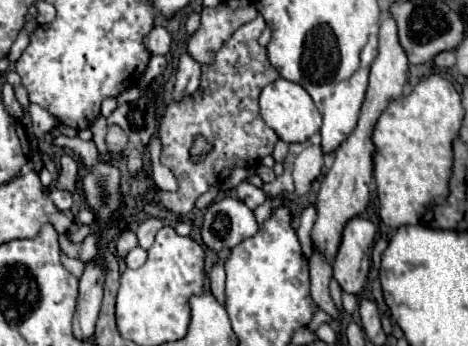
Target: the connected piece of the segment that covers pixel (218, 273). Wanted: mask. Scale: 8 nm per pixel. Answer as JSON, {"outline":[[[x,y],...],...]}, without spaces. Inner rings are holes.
{"outline":[[[214,264],[208,278],[210,278],[210,292],[214,294],[214,298],[220,304],[226,304],[226,296],[224,296],[224,266]]]}

